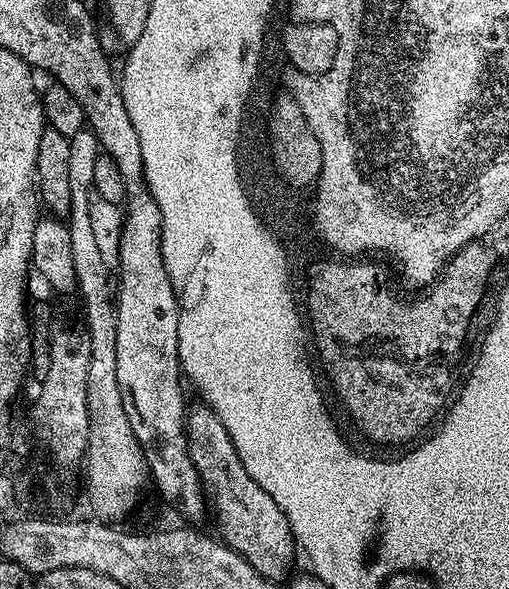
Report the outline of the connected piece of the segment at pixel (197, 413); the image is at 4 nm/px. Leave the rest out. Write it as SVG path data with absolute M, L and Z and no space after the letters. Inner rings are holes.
M203 400L197 401L197 406L189 405L184 420L184 431L188 441L190 460L194 460L194 468L198 472L200 482L204 486L207 505L210 507L210 518L216 521L215 533L223 543L245 558L256 570L284 570L292 562L292 557L298 554L298 543L294 537L294 527L288 517L282 512L280 505L269 496L265 490L246 472L240 463L234 442L218 416Z

